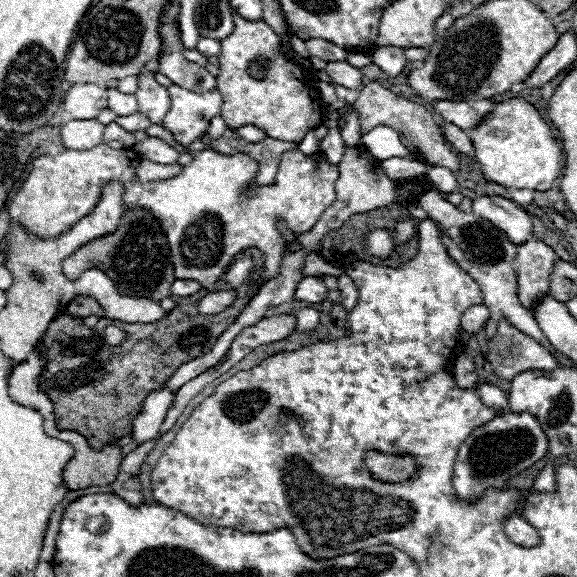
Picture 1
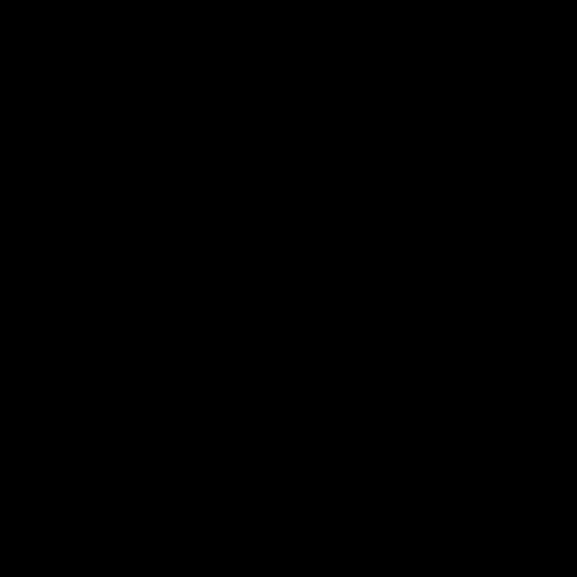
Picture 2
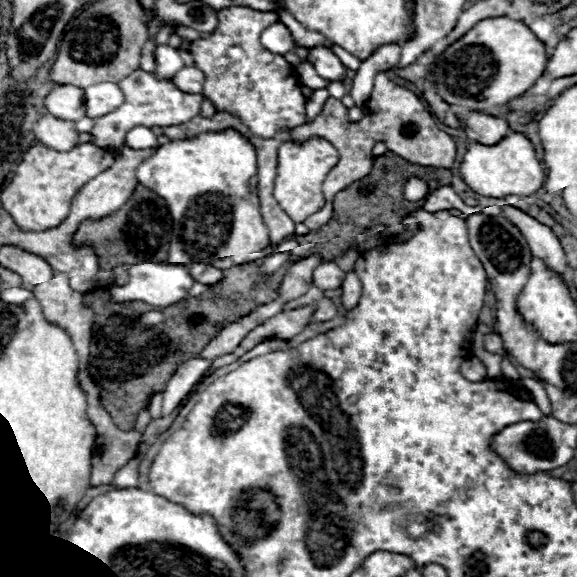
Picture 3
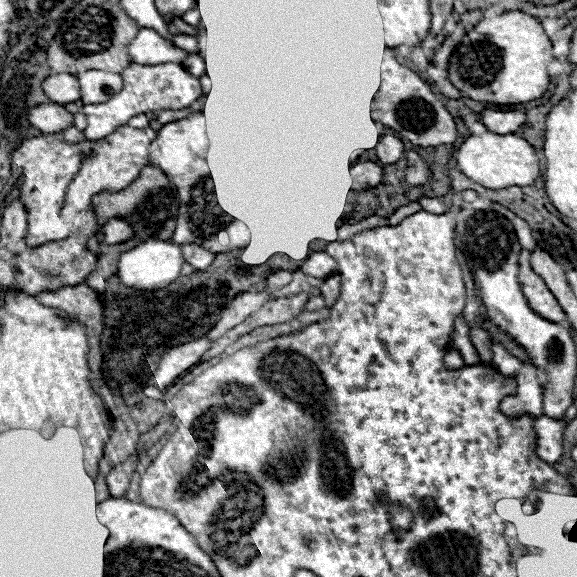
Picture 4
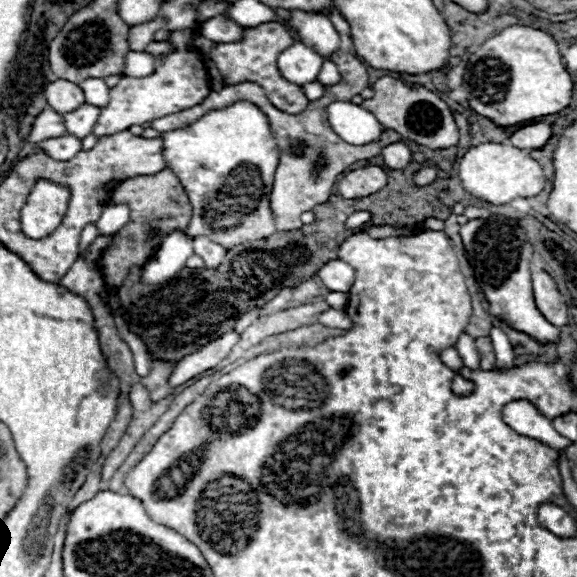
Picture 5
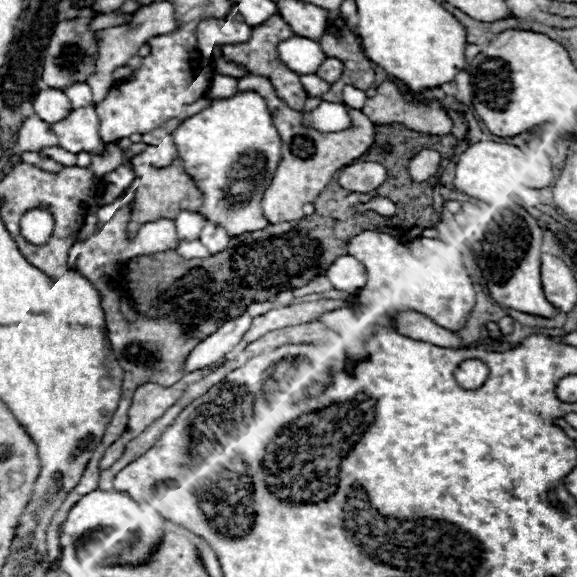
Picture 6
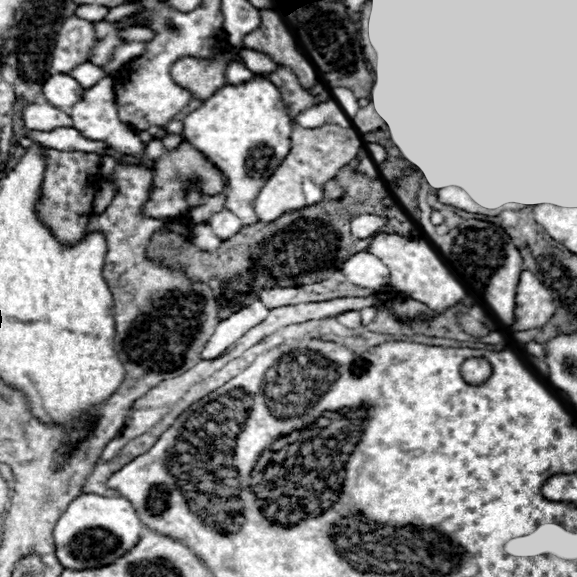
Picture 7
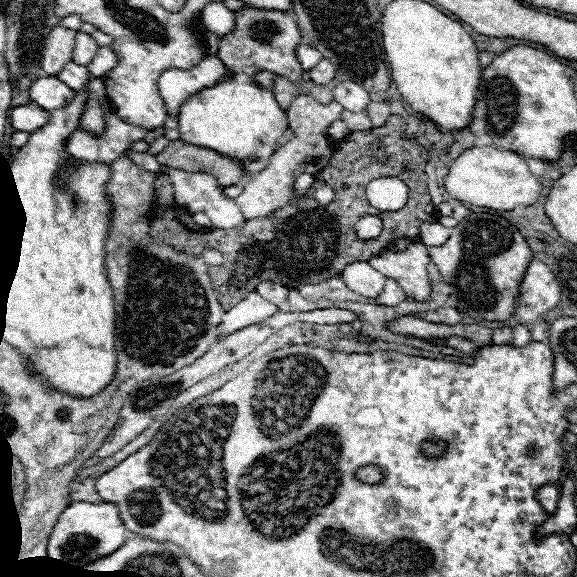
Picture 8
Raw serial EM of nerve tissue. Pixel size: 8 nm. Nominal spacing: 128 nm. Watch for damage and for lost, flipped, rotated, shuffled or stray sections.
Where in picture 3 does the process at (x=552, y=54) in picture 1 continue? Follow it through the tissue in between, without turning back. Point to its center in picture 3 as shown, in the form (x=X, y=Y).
(x=576, y=51)

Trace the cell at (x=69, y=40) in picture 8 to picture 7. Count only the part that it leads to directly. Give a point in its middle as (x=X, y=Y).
(x=76, y=40)

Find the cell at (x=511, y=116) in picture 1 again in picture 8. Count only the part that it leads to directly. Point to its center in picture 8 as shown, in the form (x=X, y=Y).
(x=501, y=181)

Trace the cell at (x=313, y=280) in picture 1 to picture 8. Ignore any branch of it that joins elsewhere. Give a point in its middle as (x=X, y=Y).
(x=360, y=277)

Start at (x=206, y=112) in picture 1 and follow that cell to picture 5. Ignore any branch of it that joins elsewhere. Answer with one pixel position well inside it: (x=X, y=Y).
(x=181, y=81)

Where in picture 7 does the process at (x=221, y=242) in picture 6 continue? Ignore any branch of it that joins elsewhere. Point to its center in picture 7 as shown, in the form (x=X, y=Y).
(x=225, y=224)

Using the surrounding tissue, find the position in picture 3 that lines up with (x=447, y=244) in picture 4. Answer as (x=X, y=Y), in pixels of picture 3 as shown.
(x=462, y=252)

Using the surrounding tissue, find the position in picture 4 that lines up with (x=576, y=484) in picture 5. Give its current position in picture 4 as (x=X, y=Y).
(x=570, y=474)

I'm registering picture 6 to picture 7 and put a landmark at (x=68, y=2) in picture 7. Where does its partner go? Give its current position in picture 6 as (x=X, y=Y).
(x=53, y=17)

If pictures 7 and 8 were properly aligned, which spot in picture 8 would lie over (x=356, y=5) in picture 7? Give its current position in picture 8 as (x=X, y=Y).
(x=364, y=0)

